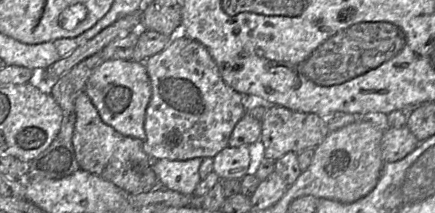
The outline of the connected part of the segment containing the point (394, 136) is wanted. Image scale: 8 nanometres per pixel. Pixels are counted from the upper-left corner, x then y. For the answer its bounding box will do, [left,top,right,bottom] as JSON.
[381,125,418,163]

